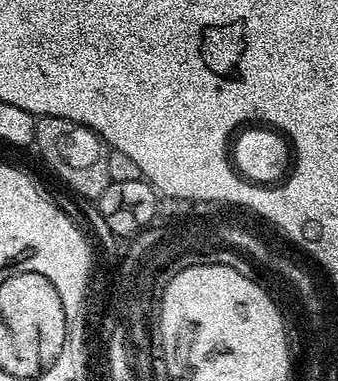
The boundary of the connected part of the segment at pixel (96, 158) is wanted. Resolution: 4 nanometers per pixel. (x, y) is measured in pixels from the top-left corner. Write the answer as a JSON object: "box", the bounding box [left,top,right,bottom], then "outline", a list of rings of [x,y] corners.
{"box":[34,117,109,200],"outline":[[[40,117],[35,123],[34,145],[39,146],[43,158],[55,169],[55,174],[71,190],[76,190],[83,200],[98,200],[101,192],[109,188],[109,149],[106,142],[88,126],[64,118]]]}

